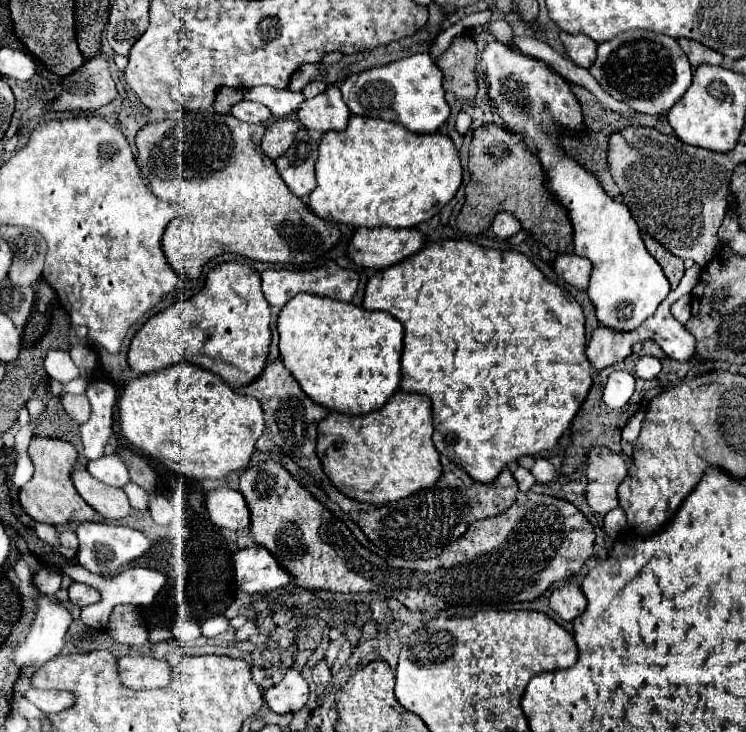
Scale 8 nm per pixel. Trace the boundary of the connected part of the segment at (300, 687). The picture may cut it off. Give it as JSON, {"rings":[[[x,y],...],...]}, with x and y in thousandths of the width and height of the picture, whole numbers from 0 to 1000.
{"rings":[[[389,913],[381,923],[381,929],[370,937],[354,940],[357,945],[357,962],[365,973],[386,975],[402,970],[413,956],[413,937],[399,915]]]}

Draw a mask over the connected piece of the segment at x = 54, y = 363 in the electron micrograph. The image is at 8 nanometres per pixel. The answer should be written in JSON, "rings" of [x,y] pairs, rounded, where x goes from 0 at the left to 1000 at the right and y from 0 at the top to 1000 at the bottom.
{"rings":[[[88,478],[64,481],[64,486],[59,492],[59,503],[67,516],[80,519],[80,522],[94,522],[107,514],[107,505],[102,503],[102,497],[97,495],[97,489]]]}

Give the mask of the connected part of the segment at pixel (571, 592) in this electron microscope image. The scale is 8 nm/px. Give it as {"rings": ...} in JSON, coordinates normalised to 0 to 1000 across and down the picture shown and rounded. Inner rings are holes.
{"rings":[[[759,798],[740,809],[737,814],[737,831],[756,847],[764,850],[772,842],[777,842],[786,831],[786,817],[772,798]]]}

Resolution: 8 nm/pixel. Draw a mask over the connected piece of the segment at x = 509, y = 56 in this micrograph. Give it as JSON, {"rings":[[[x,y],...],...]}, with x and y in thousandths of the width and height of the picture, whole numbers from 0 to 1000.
{"rings":[[[654,60],[646,71],[646,85],[651,98],[651,112],[657,115],[654,131],[668,148],[673,167],[678,169],[678,175],[689,175],[700,180],[710,191],[710,199],[718,202],[718,210],[735,238],[737,260],[748,268],[751,279],[756,279],[764,290],[767,309],[769,309],[769,344],[775,350],[788,352],[796,363],[791,391],[788,391],[788,407],[796,415],[796,429],[802,443],[810,443],[812,448],[820,448],[826,454],[845,454],[847,448],[855,448],[866,434],[871,434],[879,426],[887,410],[898,402],[898,385],[893,383],[885,361],[863,339],[858,314],[847,301],[845,287],[836,279],[828,279],[818,268],[812,268],[802,246],[780,224],[775,224],[769,216],[764,216],[756,208],[748,175],[759,172],[764,178],[780,178],[780,150],[772,131],[767,128],[759,109],[748,98],[743,98],[732,85],[686,71],[676,60]]]}

